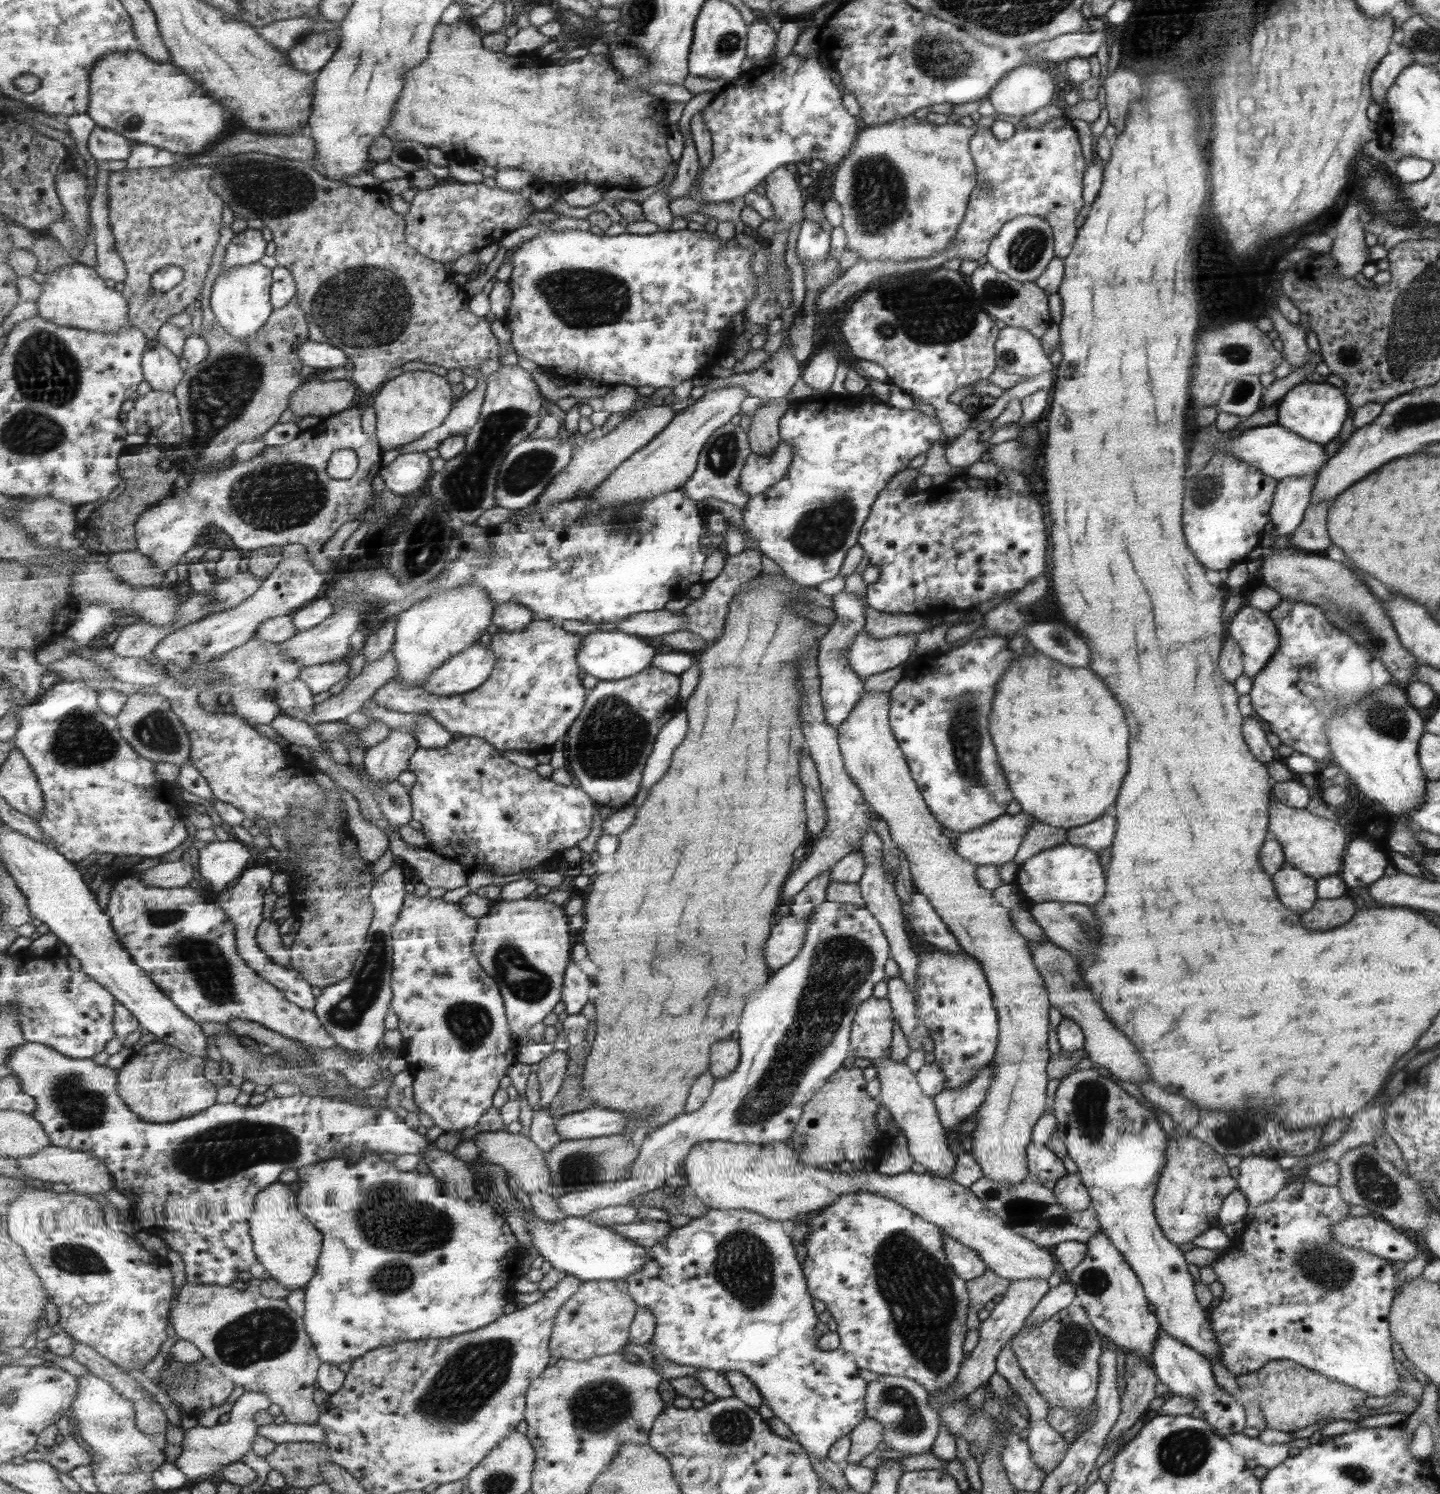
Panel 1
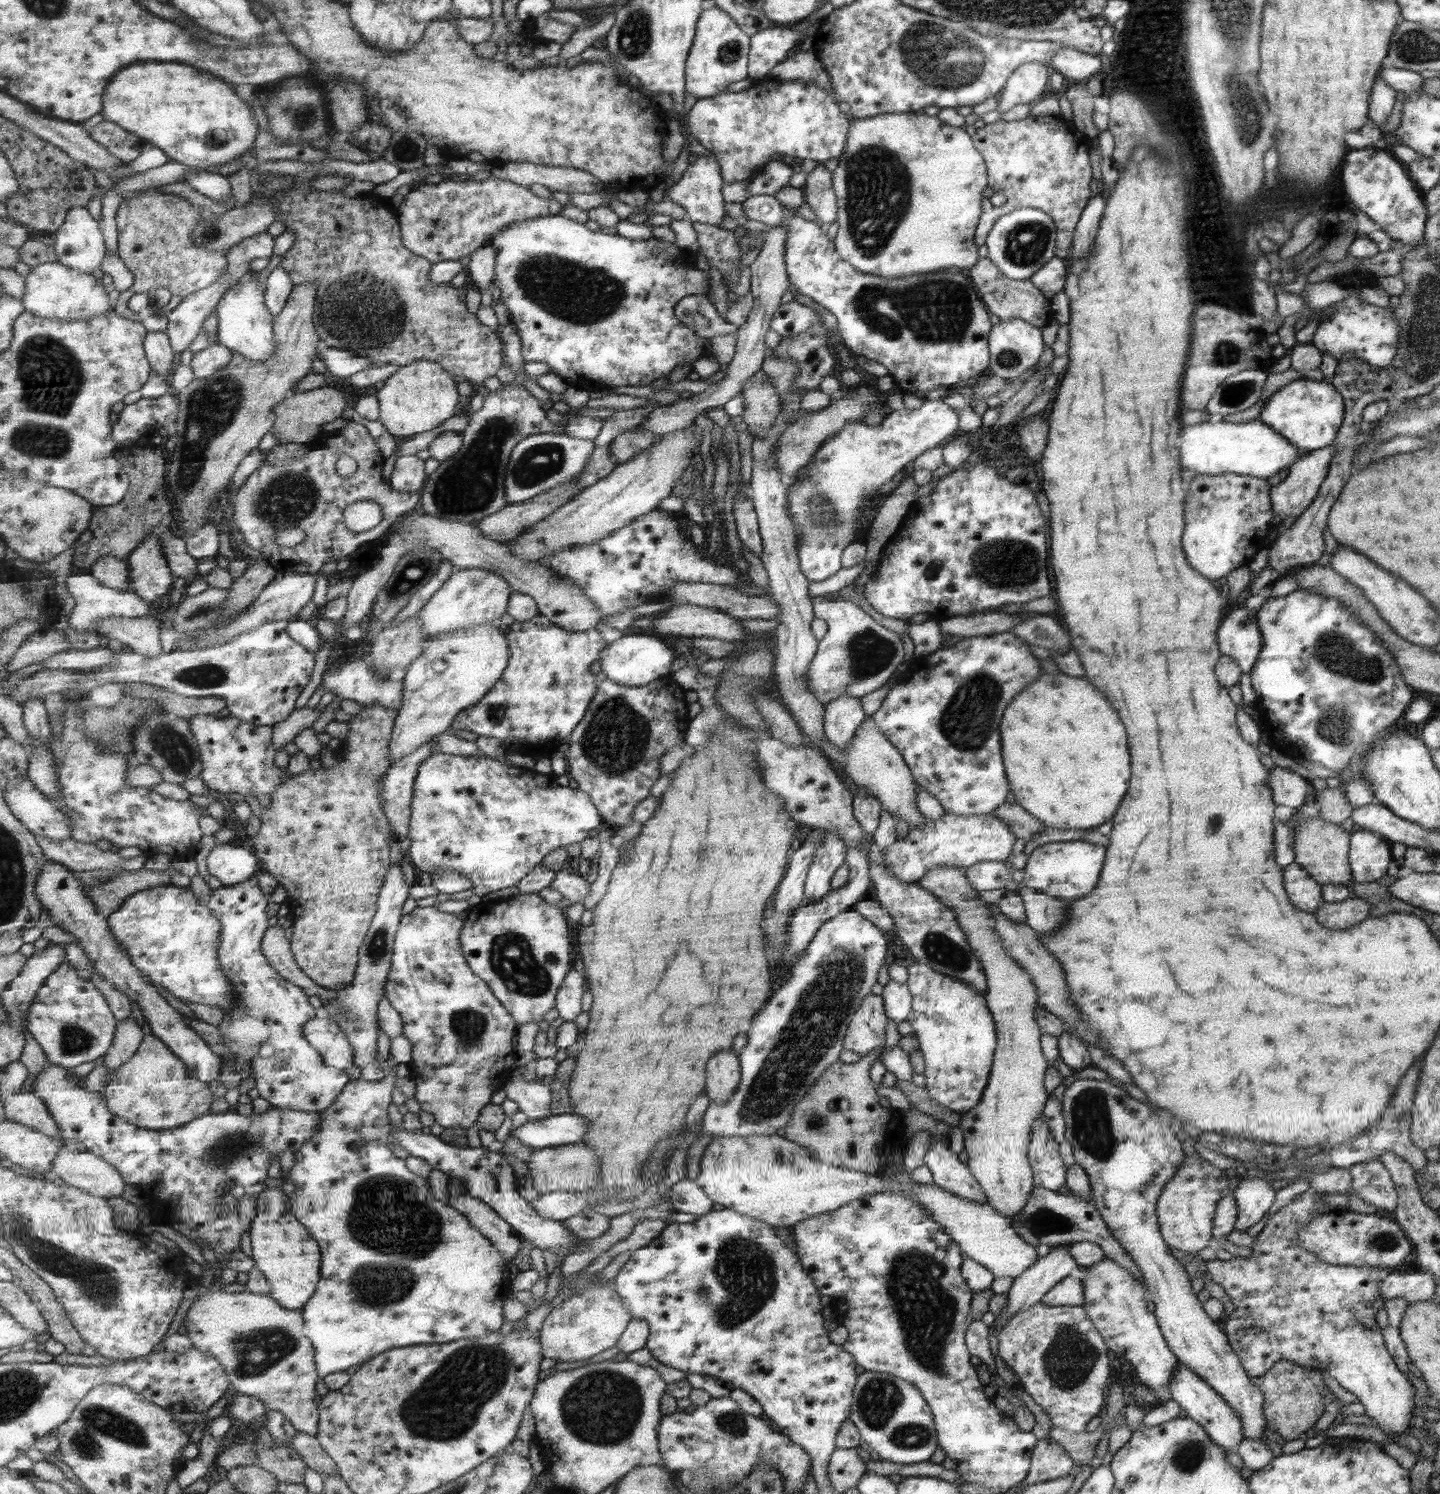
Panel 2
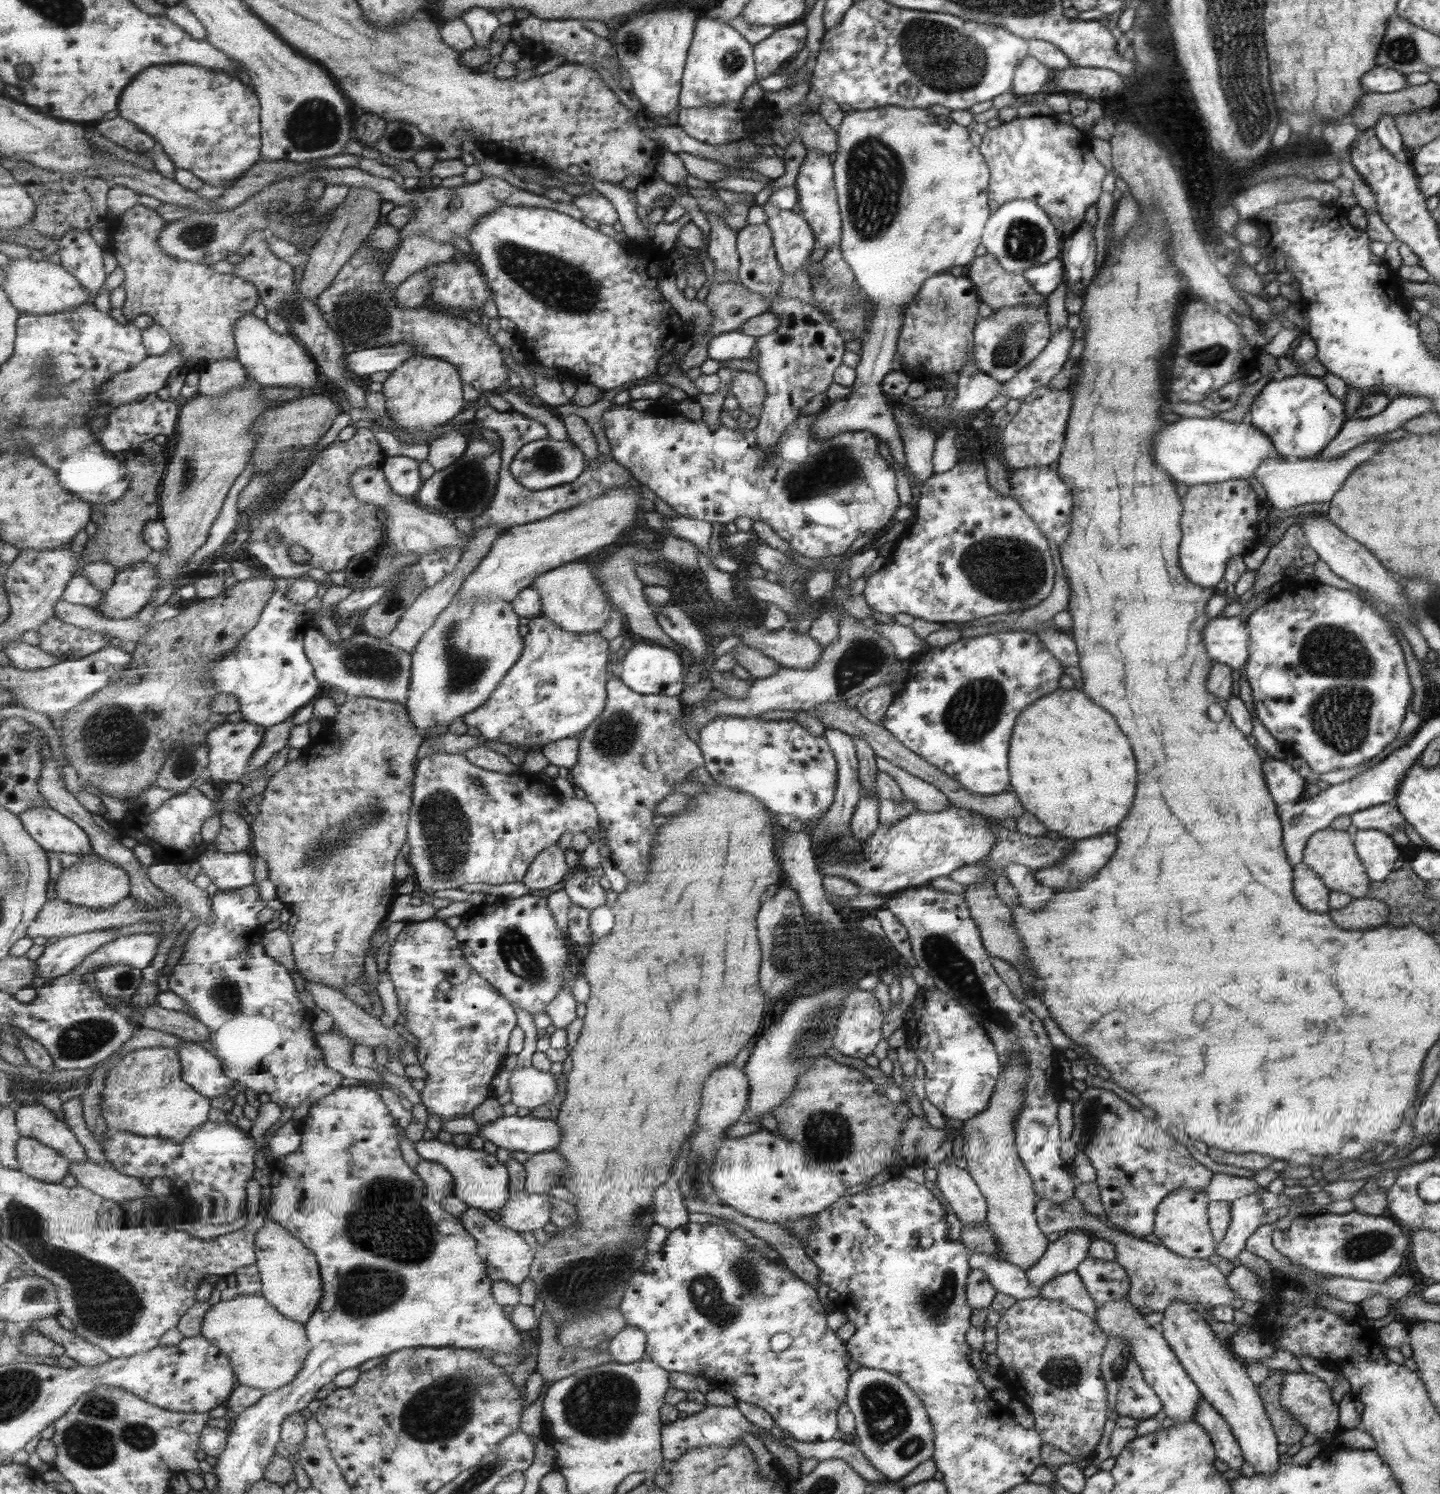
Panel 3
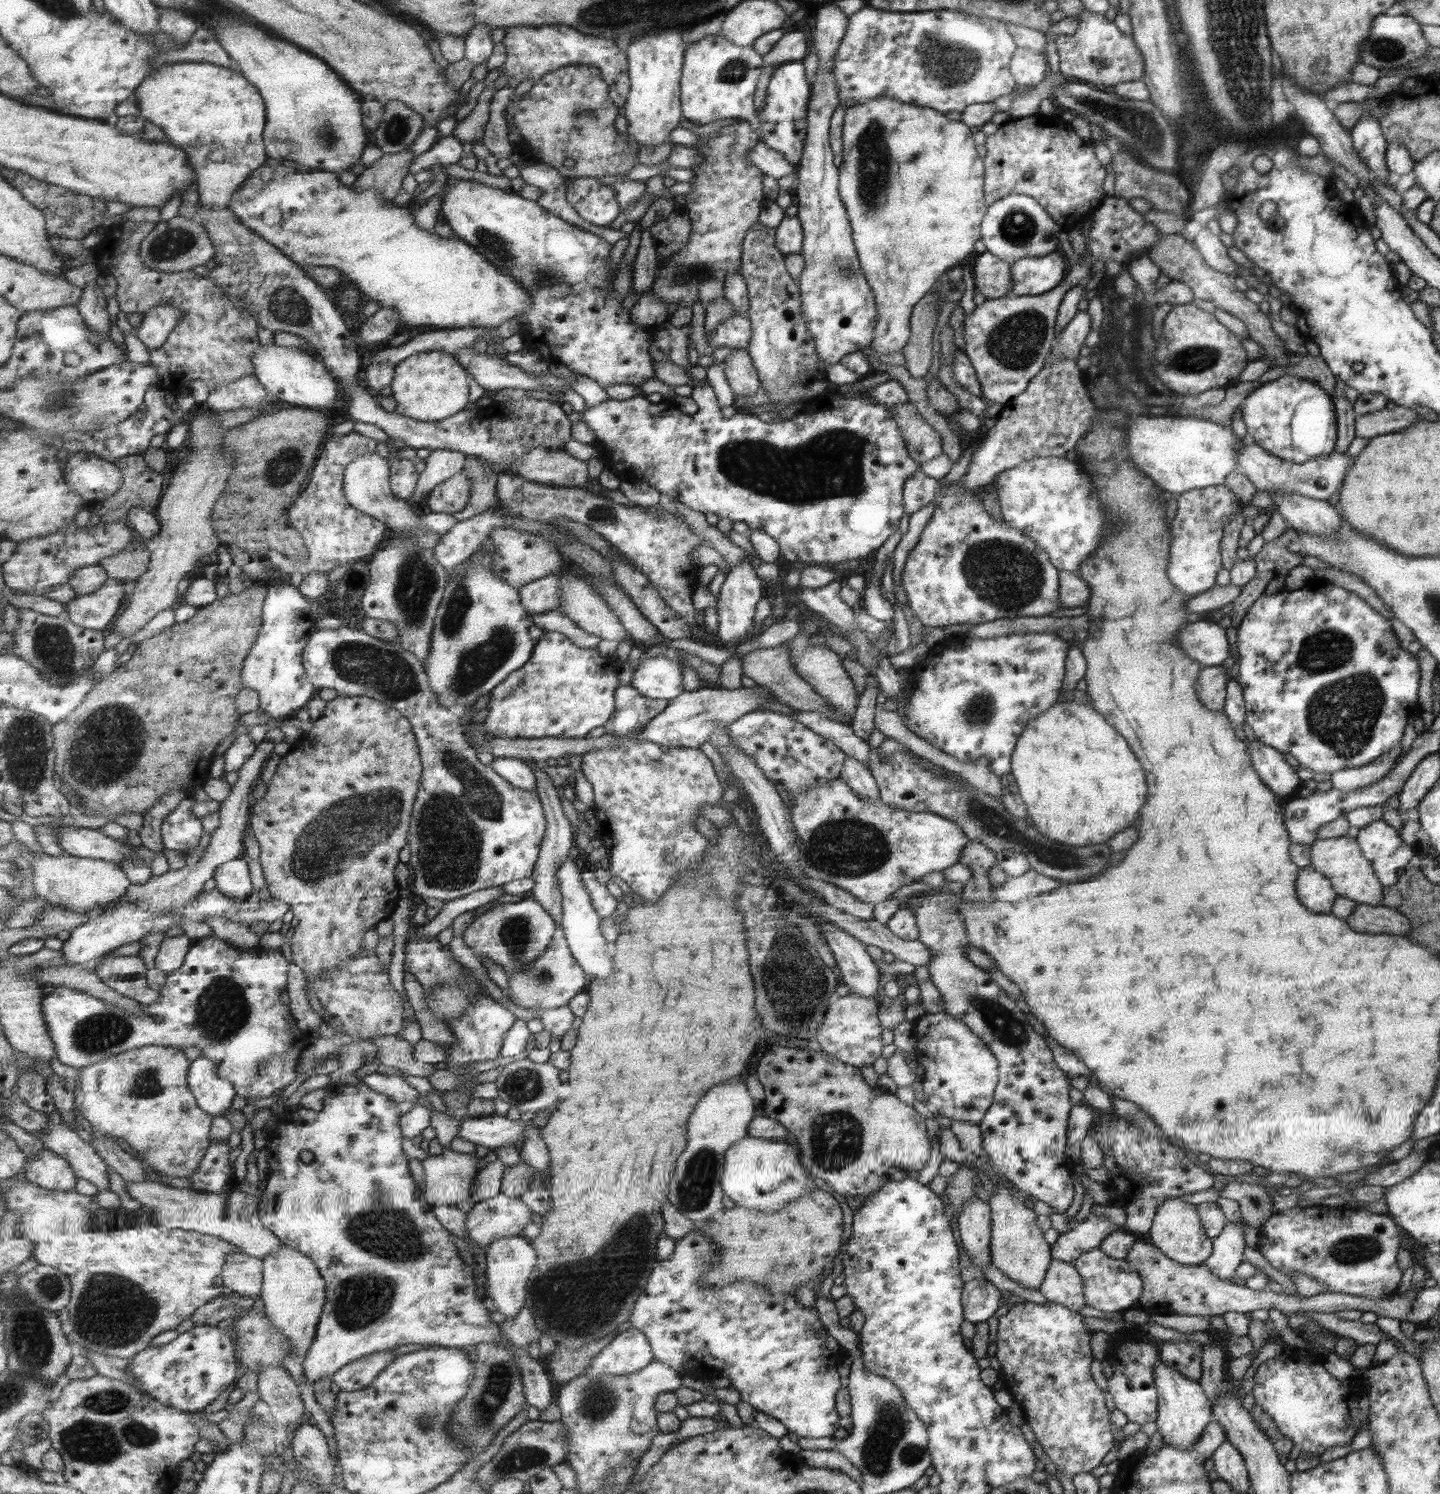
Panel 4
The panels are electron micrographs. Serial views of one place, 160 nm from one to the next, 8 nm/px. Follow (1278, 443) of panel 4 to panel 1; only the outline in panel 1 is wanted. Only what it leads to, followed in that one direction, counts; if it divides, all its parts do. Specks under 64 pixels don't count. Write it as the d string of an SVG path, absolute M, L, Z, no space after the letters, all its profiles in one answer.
M1303 381L1289 390L1276 402L1278 415L1276 424L1297 434L1303 440L1327 444L1338 437L1343 430L1343 423L1349 415L1349 403L1338 388L1329 384Z

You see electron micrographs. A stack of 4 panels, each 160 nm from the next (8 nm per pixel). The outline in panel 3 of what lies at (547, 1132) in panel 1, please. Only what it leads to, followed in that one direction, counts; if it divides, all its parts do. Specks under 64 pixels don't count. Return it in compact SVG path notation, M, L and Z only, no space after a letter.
M534 1065L514 1069L511 1078L511 1101L529 1111L546 1105L558 1093L556 1075L539 1070Z

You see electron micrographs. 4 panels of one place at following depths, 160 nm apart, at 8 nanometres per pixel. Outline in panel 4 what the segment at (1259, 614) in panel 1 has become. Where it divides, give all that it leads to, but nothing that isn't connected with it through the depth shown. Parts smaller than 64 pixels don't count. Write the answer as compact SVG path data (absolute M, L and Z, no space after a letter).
M1195 621L1185 625L1187 630L1179 632L1179 642L1177 644L1186 652L1188 657L1200 662L1203 667L1220 666L1229 656L1232 646L1227 642L1225 629L1219 623L1213 621Z

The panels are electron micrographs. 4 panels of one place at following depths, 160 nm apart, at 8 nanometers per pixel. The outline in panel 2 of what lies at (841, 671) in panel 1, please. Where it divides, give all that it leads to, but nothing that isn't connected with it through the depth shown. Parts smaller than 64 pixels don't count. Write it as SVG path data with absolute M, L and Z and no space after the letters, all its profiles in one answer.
M843 693L828 700L825 704L824 717L826 742L839 750L845 748L865 716L860 698Z

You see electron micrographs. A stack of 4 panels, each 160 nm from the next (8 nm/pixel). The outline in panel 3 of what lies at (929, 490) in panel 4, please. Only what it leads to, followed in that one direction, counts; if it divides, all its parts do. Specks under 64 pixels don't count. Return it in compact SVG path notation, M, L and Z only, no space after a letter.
M878 106L871 110L846 110L837 134L833 179L842 225L839 250L851 274L854 274L854 283L870 300L874 316L870 328L861 336L860 360L854 369L856 378L849 387L849 394L816 413L810 435L814 440L825 440L847 432L866 431L878 435L887 443L890 455L906 474L909 485L913 486L916 478L905 466L902 441L888 405L889 400L883 396L882 381L892 371L902 308L906 302L911 300L926 278L946 272L952 266L965 269L965 264L973 261L979 236L985 232L990 216L990 210L987 210L989 168L977 146L969 142L967 130L959 123L951 122L947 116L934 115L930 109Z

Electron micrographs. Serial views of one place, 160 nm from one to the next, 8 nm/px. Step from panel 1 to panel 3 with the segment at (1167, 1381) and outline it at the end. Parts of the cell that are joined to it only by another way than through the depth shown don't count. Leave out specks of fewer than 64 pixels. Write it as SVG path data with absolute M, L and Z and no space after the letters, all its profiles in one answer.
M1202 1397L1196 1404L1192 1421L1199 1423L1199 1426L1202 1426L1203 1430L1210 1435L1211 1442L1215 1447L1215 1456L1226 1464L1228 1470L1240 1472L1244 1460L1241 1447L1232 1434L1231 1426Z

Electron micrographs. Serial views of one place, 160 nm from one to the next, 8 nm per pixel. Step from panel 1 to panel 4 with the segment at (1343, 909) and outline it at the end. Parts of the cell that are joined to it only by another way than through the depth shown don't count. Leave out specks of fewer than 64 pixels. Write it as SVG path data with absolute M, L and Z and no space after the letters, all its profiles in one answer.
M1356 904L1352 914L1344 920L1351 930L1369 934L1398 934L1407 936L1410 924L1405 916L1385 906Z

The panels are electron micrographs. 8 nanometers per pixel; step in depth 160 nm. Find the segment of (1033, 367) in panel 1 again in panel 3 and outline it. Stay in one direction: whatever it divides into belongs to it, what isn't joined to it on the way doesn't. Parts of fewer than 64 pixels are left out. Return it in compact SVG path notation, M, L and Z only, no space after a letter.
M1046 299L1038 306L1013 306L992 312L976 323L973 362L977 370L1003 384L1029 365L1050 341Z

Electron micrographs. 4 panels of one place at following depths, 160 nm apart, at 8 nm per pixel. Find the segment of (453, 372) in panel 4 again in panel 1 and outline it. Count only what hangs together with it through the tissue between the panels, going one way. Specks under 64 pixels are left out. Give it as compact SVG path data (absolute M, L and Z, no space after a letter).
M416 371L389 380L376 396L373 405L378 421L375 435L379 438L380 453L385 454L403 444L419 441L431 430L442 426L456 402L457 398L453 396L446 376Z

